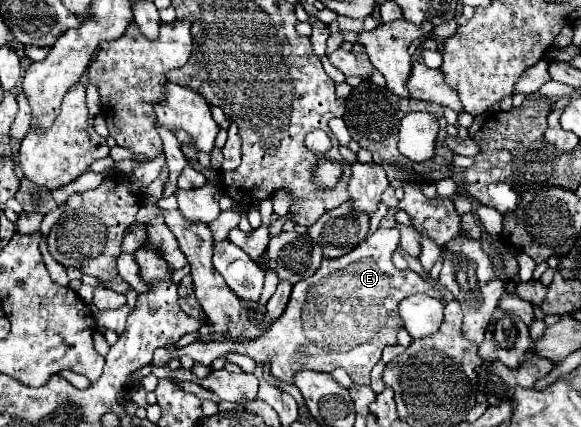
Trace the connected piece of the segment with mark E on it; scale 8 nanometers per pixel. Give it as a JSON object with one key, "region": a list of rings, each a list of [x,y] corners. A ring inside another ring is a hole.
{"region":[[[376,229],[372,235],[354,249],[354,253],[346,253],[346,257],[324,259],[320,269],[294,285],[290,303],[278,321],[270,325],[270,329],[258,337],[254,343],[234,343],[234,341],[208,341],[208,343],[192,343],[184,349],[172,349],[172,359],[180,359],[182,355],[192,355],[198,363],[210,365],[214,359],[224,357],[230,351],[250,355],[254,361],[266,363],[270,361],[270,371],[278,379],[292,383],[294,371],[312,369],[312,371],[334,371],[336,367],[346,369],[354,383],[368,385],[370,371],[380,361],[384,345],[394,345],[396,329],[402,327],[398,317],[398,301],[402,297],[424,293],[435,299],[442,299],[440,292],[431,285],[426,285],[422,277],[418,277],[412,269],[396,269],[392,265],[392,253],[398,249],[400,229]],[[306,313],[310,317],[330,317],[326,325],[338,325],[338,345],[342,349],[318,349],[310,337],[306,337]]]}

